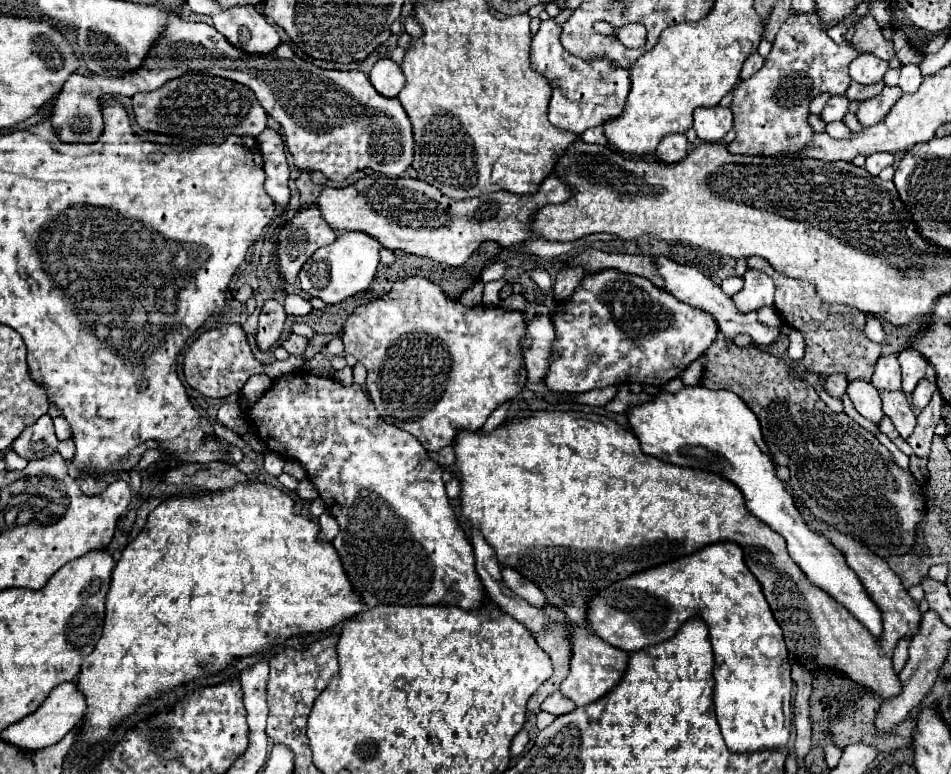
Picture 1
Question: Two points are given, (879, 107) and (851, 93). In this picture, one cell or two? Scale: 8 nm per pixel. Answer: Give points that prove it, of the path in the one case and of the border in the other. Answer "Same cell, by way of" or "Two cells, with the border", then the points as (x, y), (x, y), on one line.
Two cells, with the border (860, 102), (863, 102), (864, 100), (869, 100), (870, 98), (876, 96), (876, 94), (879, 94), (881, 92), (881, 89), (885, 85)

